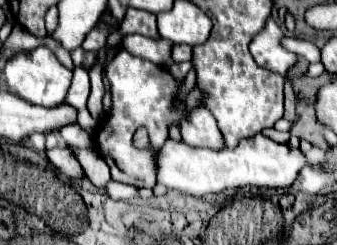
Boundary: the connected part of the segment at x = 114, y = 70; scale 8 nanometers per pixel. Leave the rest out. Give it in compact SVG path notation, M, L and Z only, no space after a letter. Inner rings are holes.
M121 49L107 65L107 77L111 83L113 109L111 117L107 117L97 131L95 145L101 157L107 161L115 181L151 189L157 183L157 151L165 145L165 139L169 139L169 127L179 125L181 115L201 107L207 95L199 87L193 87L181 97L183 79L175 79L165 67L135 57L125 49ZM173 103L181 103L183 107L173 107ZM137 127L145 127L149 133L149 147L145 149L133 147L133 135Z

